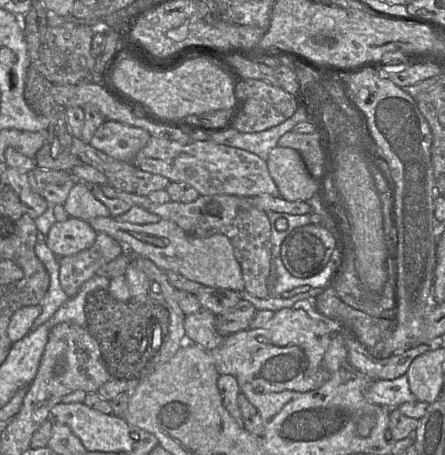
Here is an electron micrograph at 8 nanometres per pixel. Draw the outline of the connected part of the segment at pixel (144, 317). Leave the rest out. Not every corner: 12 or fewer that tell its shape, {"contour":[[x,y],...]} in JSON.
{"contour":[[88,294],[89,334],[111,379],[137,382],[168,339],[149,298]]}

